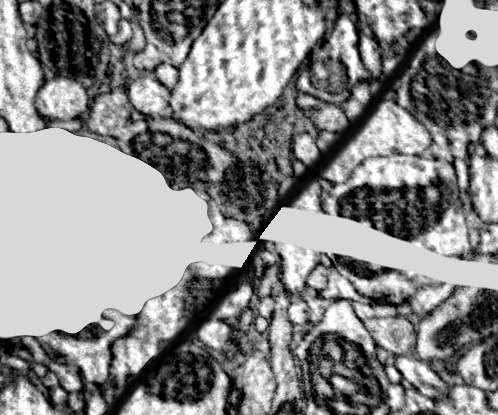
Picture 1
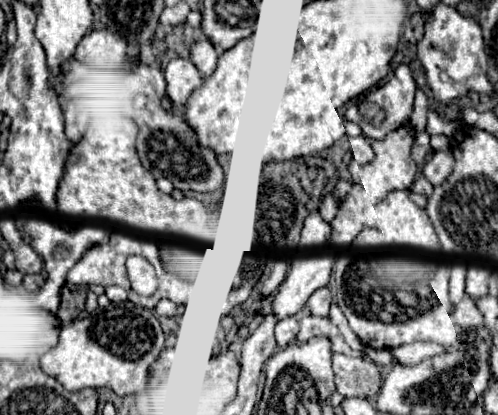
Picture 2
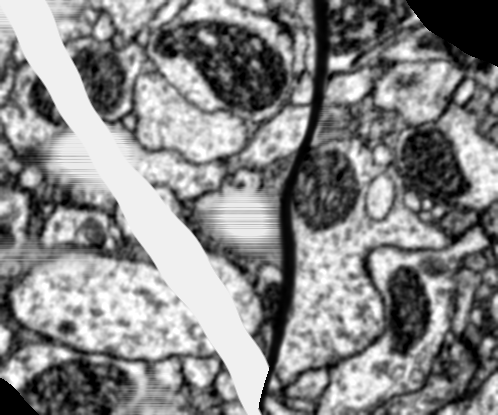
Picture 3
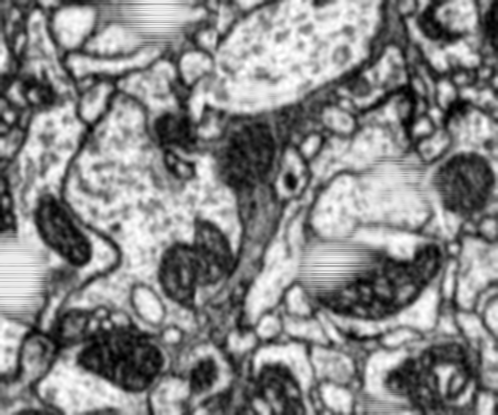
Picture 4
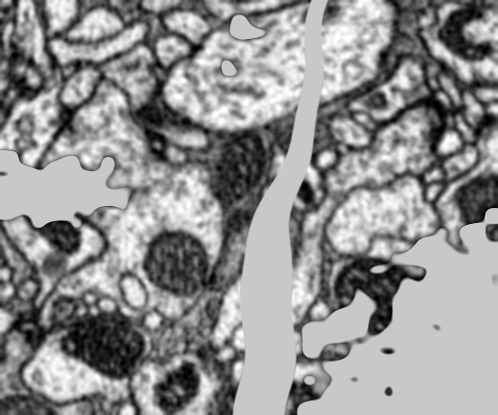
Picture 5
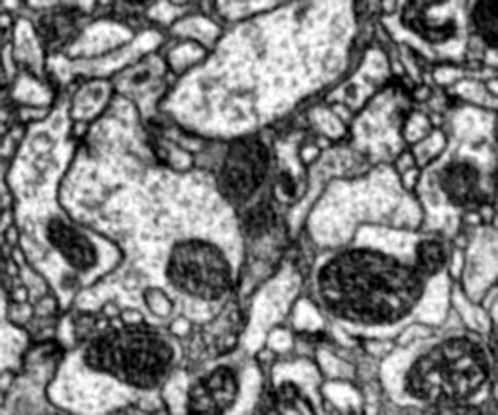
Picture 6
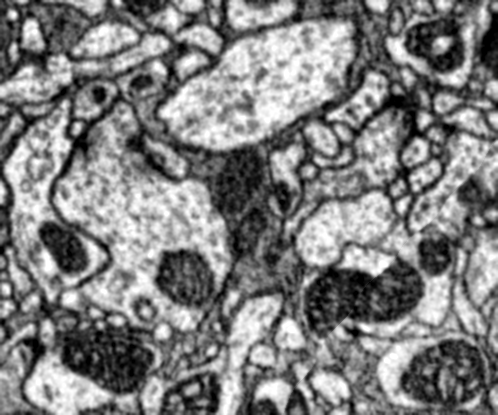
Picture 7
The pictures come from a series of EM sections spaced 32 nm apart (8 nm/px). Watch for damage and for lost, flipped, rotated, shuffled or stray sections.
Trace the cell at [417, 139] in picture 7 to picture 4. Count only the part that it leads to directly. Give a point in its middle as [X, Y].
[422, 128]

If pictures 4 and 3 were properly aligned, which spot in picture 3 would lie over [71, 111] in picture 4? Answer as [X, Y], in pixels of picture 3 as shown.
[334, 391]

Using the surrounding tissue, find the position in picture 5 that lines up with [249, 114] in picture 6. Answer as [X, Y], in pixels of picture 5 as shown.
[247, 113]

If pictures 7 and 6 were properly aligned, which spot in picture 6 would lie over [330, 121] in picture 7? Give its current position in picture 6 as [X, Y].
[330, 101]

